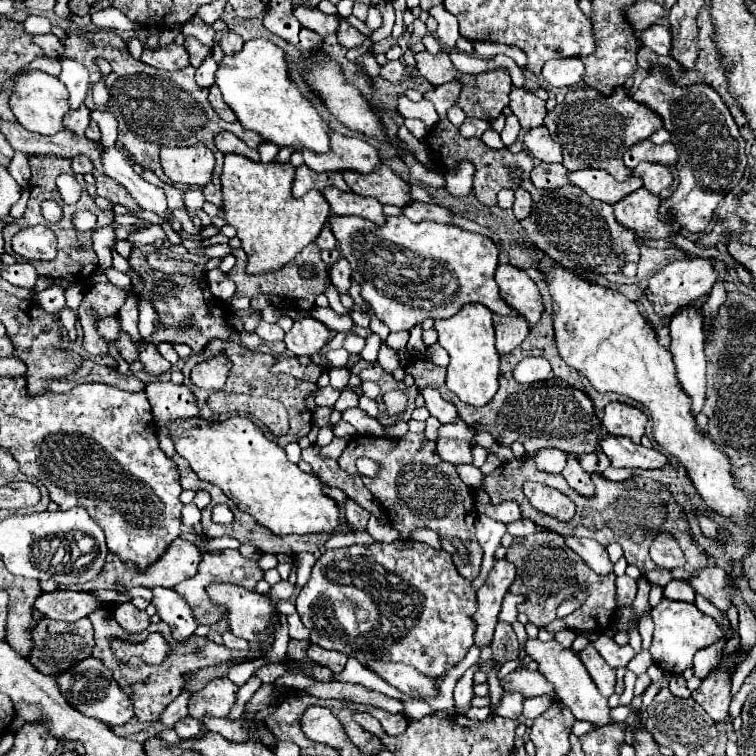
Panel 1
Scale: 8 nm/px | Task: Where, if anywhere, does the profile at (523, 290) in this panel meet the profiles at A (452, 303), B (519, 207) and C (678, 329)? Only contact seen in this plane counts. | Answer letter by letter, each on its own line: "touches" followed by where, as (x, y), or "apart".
A: touches (500, 293)
B: apart
C: apart

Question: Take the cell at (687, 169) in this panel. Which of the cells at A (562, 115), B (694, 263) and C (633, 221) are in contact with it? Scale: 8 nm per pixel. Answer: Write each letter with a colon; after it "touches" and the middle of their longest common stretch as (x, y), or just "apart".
A: touches (649, 110)
B: apart
C: touches (665, 219)

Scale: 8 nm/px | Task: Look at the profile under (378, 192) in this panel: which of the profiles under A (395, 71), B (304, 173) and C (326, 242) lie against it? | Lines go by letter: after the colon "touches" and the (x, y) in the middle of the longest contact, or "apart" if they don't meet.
A: apart
B: touches (345, 182)
C: apart

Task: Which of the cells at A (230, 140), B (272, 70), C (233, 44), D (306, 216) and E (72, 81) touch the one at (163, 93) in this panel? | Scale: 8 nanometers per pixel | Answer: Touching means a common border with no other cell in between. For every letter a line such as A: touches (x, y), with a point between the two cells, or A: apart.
A: touches (236, 136)
B: touches (251, 130)
C: apart
D: touches (220, 181)
E: touches (78, 62)

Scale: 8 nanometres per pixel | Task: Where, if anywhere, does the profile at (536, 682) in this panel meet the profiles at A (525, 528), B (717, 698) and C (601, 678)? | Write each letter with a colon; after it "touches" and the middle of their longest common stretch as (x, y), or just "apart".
A: apart
B: apart
C: apart

